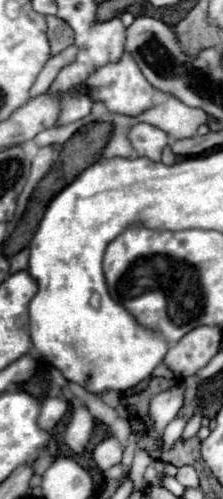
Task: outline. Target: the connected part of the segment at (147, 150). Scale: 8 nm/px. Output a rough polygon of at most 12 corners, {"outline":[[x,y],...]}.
{"outline":[[150,124],[128,134],[136,156],[160,162],[168,136]]}

